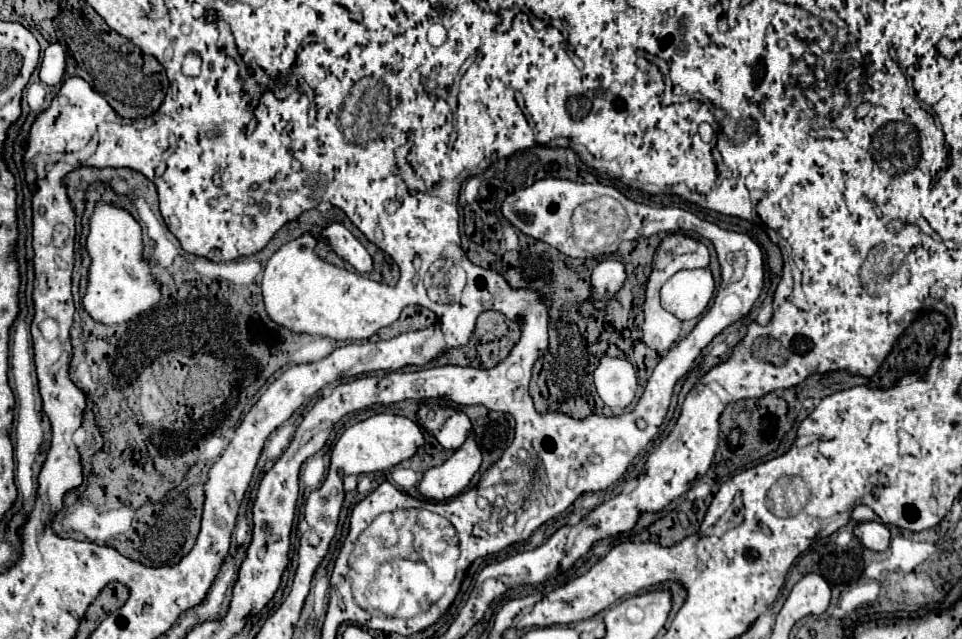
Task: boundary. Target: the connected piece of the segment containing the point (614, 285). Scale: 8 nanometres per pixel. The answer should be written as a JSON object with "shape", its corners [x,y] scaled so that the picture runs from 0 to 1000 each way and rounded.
{"shape":[[[630,405],[624,408],[615,426],[615,449],[617,449],[617,465],[626,474],[634,468],[649,443],[649,415],[640,405]]]}

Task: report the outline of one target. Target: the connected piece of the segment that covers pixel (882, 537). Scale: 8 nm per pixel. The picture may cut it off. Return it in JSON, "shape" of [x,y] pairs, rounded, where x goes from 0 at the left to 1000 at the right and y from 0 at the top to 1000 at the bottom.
{"shape":[[[892,818],[888,825],[888,837],[904,862],[921,862],[925,853],[925,831],[919,818]]]}

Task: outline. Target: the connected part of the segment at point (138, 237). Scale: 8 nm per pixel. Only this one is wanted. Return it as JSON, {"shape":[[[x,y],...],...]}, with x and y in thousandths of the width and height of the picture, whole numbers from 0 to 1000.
{"shape":[[[102,318],[94,343],[94,368],[89,390],[96,402],[94,446],[85,468],[87,484],[98,502],[108,509],[129,505],[146,487],[154,487],[166,471],[166,449],[158,437],[158,421],[148,402],[148,362],[135,333],[116,321]]]}

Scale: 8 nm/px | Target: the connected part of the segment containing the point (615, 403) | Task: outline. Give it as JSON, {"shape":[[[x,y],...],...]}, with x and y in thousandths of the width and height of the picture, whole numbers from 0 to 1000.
{"shape":[[[628,556],[617,581],[617,599],[624,624],[636,640],[651,640],[661,618],[661,587],[657,568],[647,559]]]}

